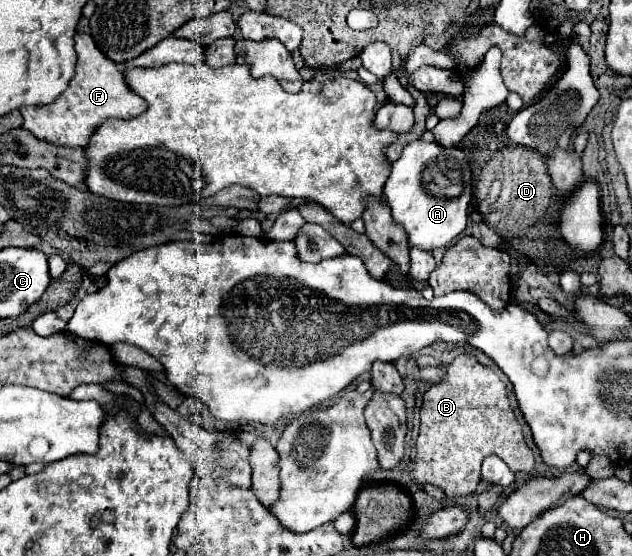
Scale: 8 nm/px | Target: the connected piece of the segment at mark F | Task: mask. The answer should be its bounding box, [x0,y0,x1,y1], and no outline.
[20,33,146,147]

